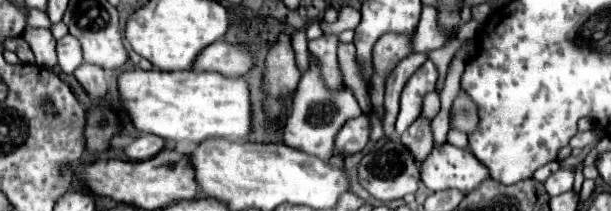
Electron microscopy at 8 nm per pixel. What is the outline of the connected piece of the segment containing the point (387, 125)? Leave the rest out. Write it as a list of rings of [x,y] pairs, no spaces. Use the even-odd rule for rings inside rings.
[[[412,53],[400,65],[392,71],[392,75],[386,81],[386,97],[384,97],[384,117],[382,117],[382,127],[384,135],[388,137],[394,131],[394,121],[398,115],[398,105],[400,105],[400,93],[408,79],[414,75],[414,71],[426,61],[428,57],[424,53]]]

